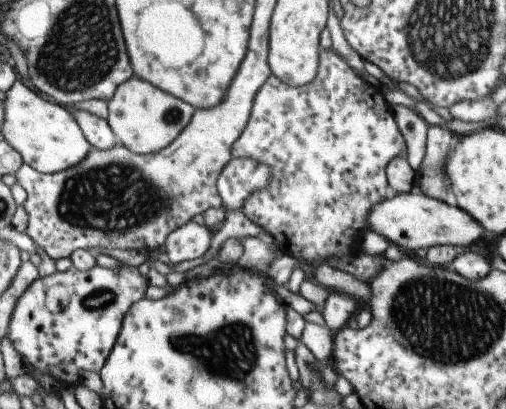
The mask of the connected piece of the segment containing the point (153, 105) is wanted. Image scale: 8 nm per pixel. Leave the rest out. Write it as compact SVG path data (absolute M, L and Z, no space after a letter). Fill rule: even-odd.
M134 74L116 86L112 98L106 101L107 123L116 141L134 154L155 153L170 144L188 124L195 108L188 103L162 92L156 86L136 78Z

